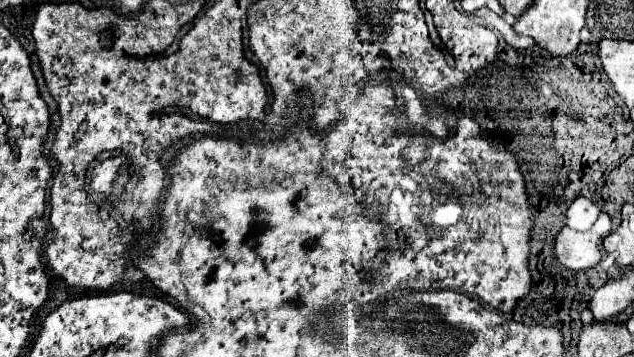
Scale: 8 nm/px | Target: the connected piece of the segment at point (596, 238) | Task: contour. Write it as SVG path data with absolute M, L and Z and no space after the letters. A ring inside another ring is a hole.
M601 213L589 231L575 231L571 227L563 227L555 237L557 261L571 271L583 271L595 267L603 255L601 241L609 233L611 233L611 219L607 213Z

